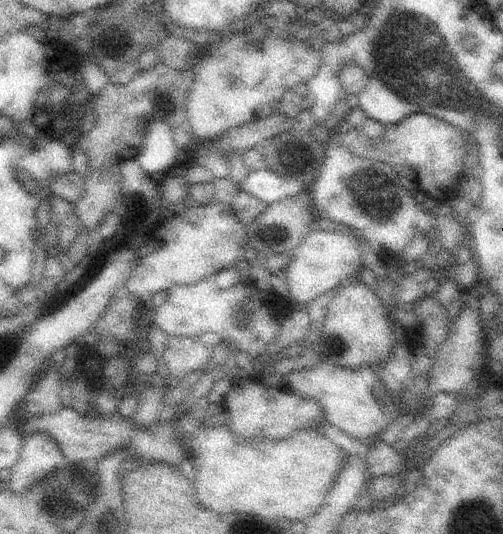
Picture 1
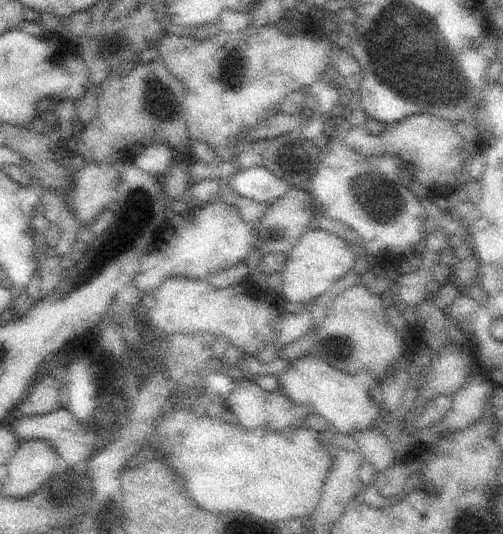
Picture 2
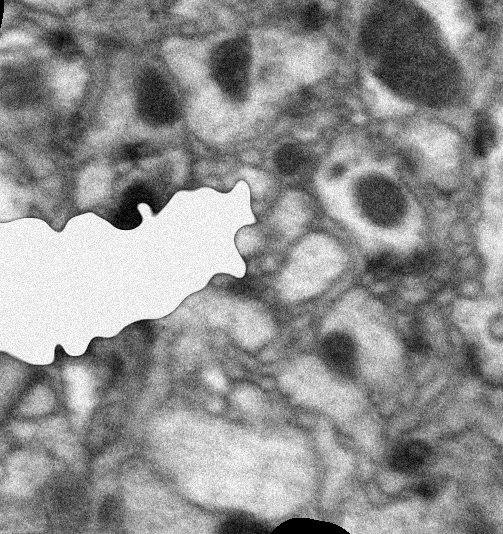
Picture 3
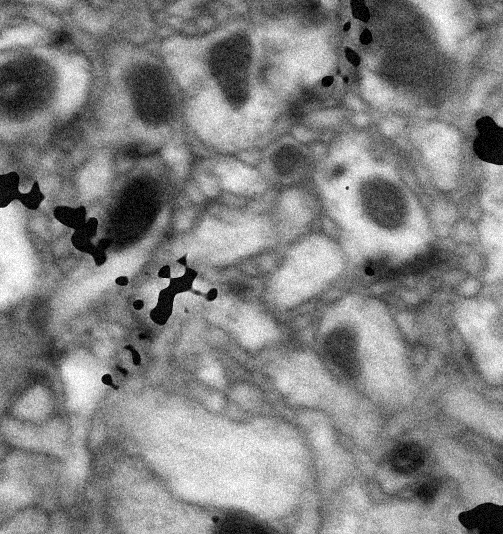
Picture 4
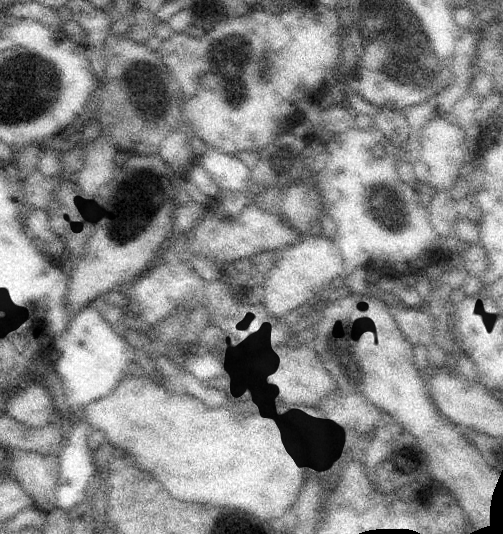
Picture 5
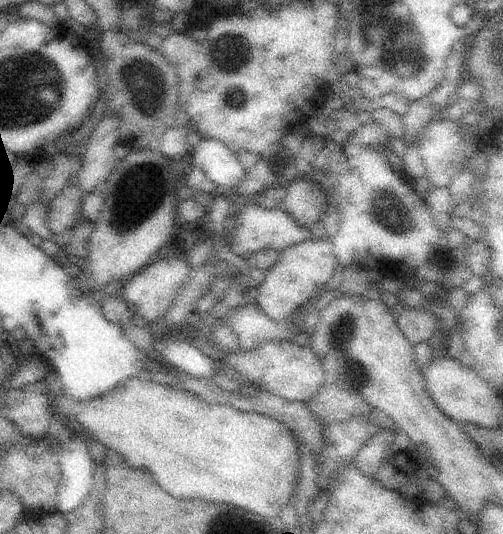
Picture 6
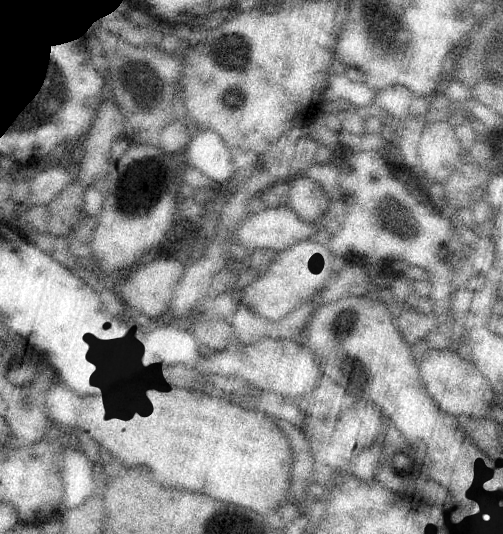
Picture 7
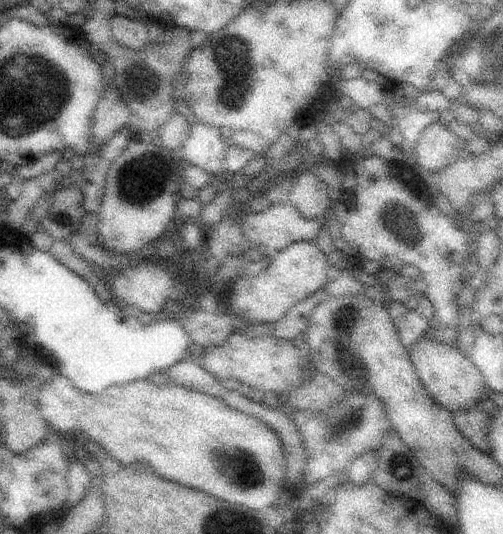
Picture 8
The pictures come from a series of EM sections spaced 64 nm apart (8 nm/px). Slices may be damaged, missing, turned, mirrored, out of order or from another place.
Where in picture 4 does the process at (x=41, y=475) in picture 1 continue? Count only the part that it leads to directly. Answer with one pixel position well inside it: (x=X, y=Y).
(x=14, y=493)

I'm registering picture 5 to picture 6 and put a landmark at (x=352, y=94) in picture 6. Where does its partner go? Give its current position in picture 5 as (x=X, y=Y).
(x=352, y=94)

